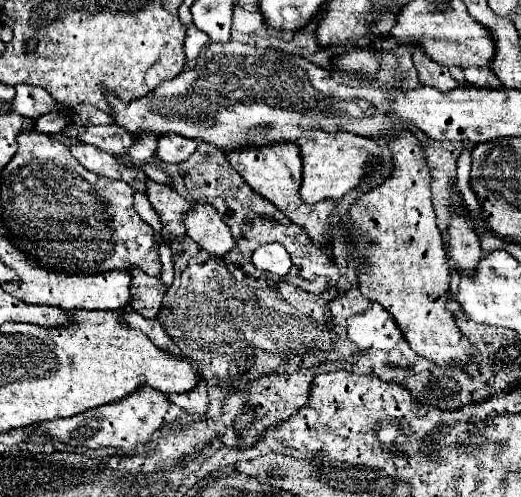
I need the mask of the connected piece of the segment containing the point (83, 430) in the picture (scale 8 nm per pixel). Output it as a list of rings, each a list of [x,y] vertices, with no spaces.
[[[139,389],[139,393],[131,393],[131,397],[123,397],[123,401],[115,401],[115,405],[101,405],[99,409],[89,409],[87,413],[79,413],[75,417],[65,417],[59,421],[39,423],[43,433],[57,437],[59,441],[75,447],[119,447],[119,449],[135,449],[151,441],[151,435],[161,427],[163,417],[169,409],[169,397],[163,397],[157,389]]]

